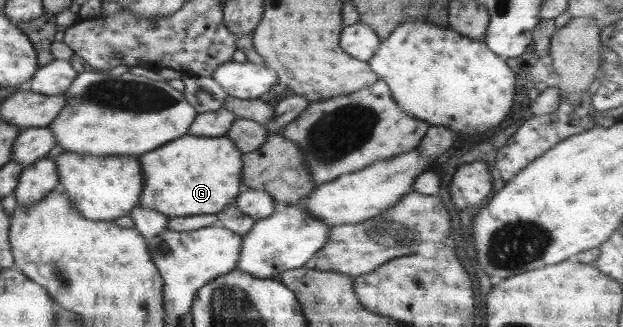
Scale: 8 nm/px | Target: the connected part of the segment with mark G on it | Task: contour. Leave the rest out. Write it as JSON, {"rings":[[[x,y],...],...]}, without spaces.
{"rings":[[[190,133],[156,150],[138,155],[144,174],[139,206],[176,217],[217,214],[232,204],[244,188],[242,155],[226,135],[210,138]]]}

